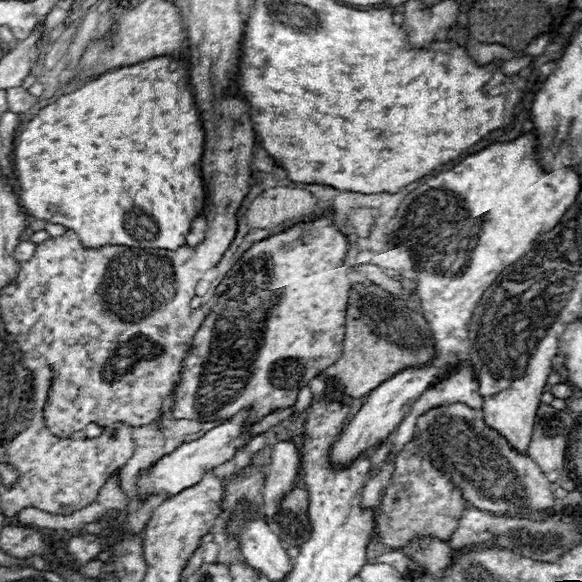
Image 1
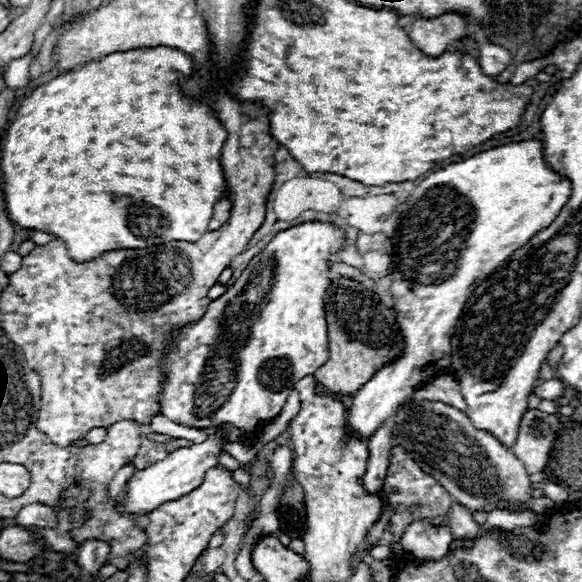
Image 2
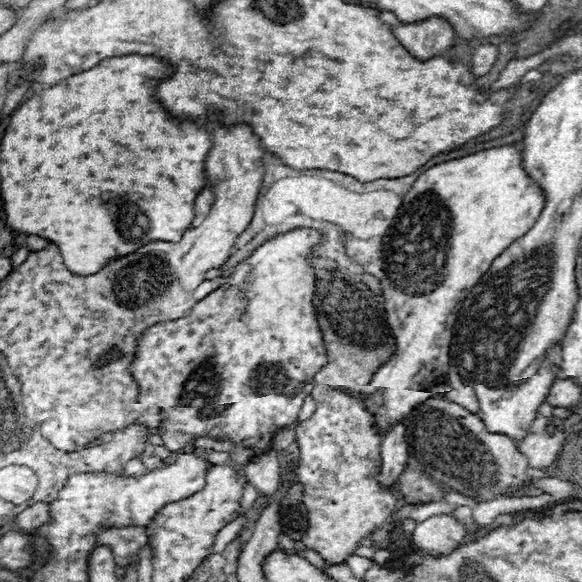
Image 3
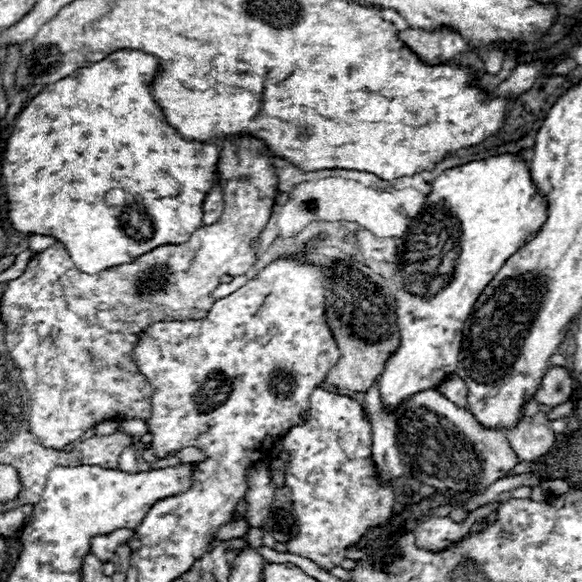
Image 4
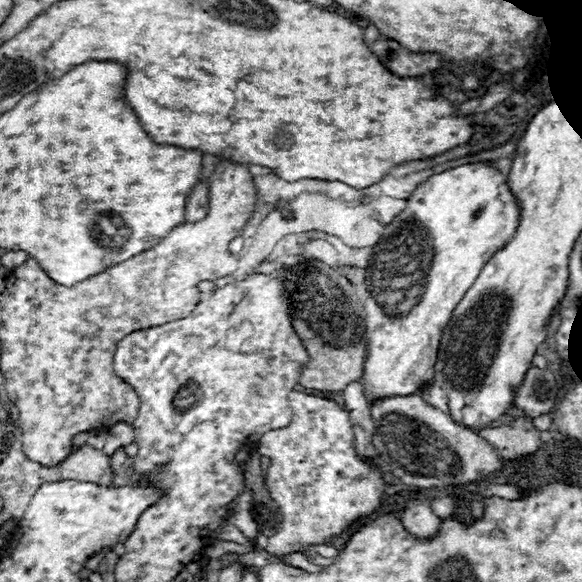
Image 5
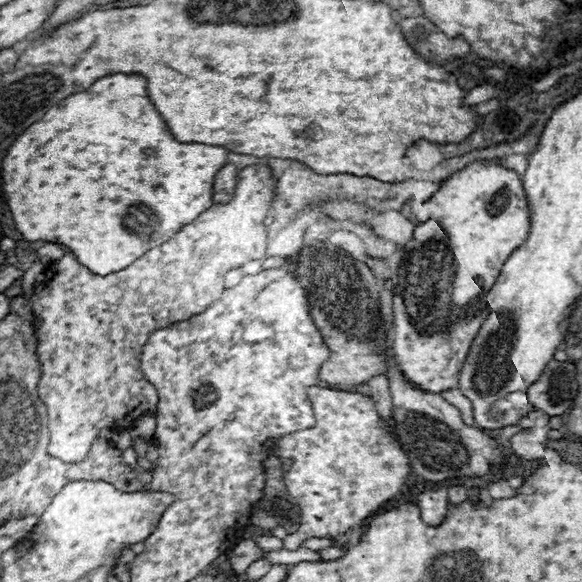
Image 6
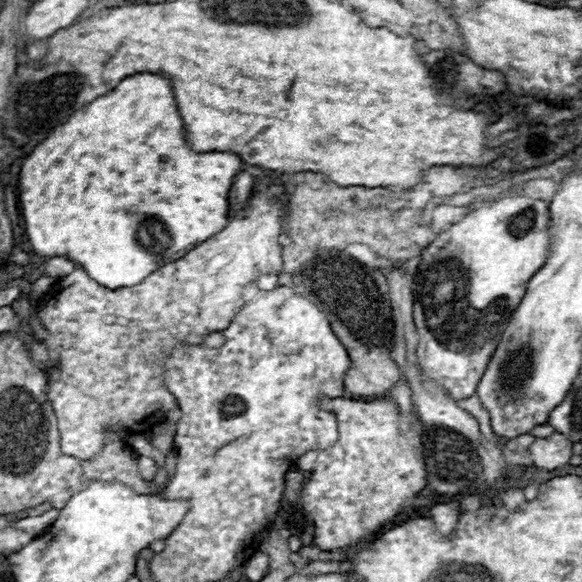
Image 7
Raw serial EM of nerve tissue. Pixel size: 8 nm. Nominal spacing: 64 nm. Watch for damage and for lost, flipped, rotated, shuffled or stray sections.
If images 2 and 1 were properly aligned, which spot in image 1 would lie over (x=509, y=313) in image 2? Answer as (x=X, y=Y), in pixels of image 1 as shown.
(x=520, y=316)

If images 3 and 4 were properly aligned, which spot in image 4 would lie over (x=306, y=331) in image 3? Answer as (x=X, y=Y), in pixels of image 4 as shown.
(x=320, y=330)

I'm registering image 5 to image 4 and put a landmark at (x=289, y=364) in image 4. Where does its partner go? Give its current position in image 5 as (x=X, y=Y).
(x=260, y=368)

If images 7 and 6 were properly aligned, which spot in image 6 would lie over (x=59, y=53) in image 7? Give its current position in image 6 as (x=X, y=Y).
(x=28, y=56)

